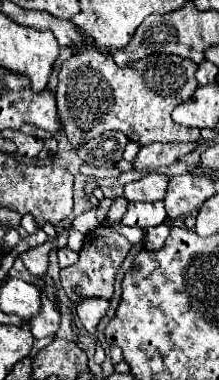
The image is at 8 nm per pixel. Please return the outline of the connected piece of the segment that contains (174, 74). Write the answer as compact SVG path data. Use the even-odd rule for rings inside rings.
M77 51L73 53L63 65L61 65L61 73L59 73L59 85L57 85L57 105L59 105L59 115L65 127L65 135L71 141L71 145L77 149L79 145L83 145L83 141L89 141L105 131L121 131L129 137L129 141L137 143L137 145L151 145L151 143L191 143L197 141L201 137L199 129L193 127L183 127L177 125L171 119L171 111L191 99L191 95L195 93L197 79L195 79L195 71L197 71L197 63L189 61L189 59L179 59L173 55L167 57L147 57L147 59L139 59L135 63L129 63L125 67L119 67L111 55L101 53L101 51ZM167 79L175 79L173 83L169 83Z

